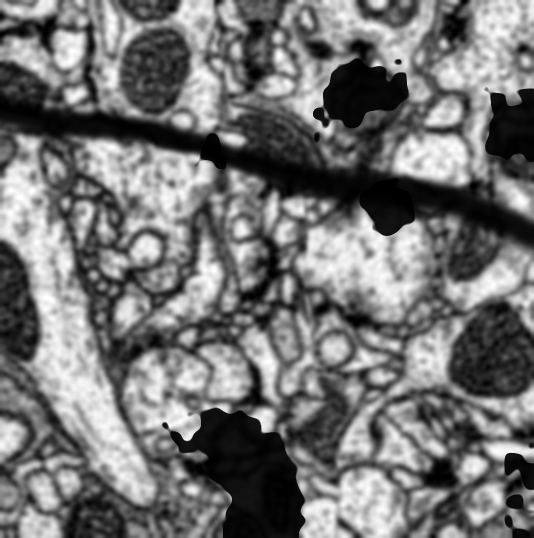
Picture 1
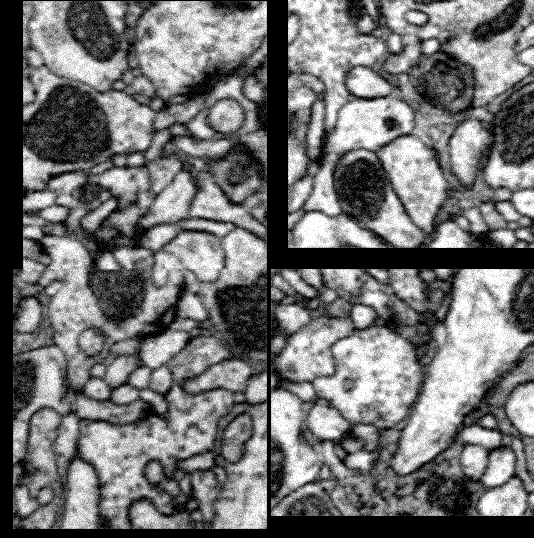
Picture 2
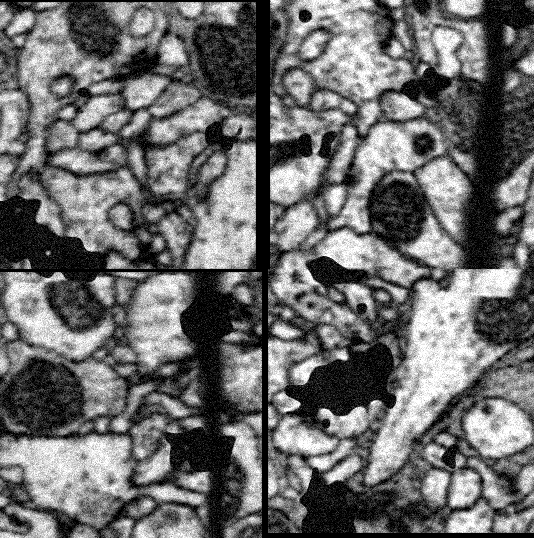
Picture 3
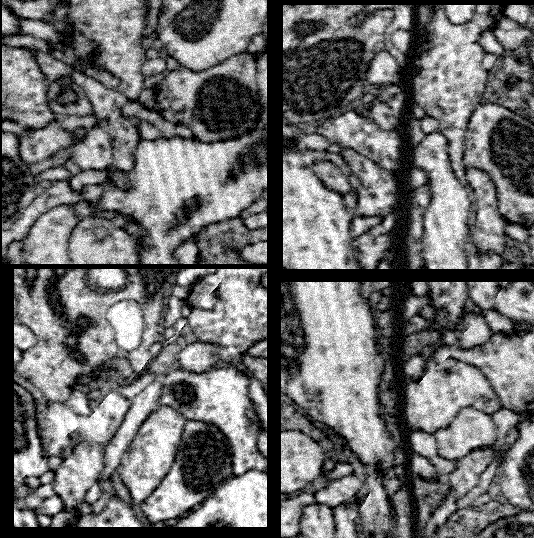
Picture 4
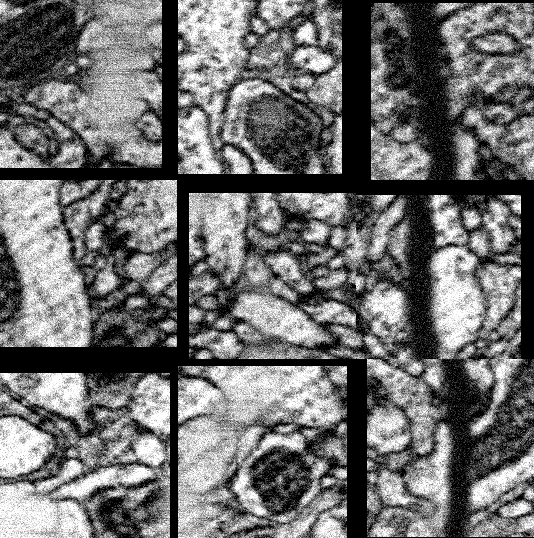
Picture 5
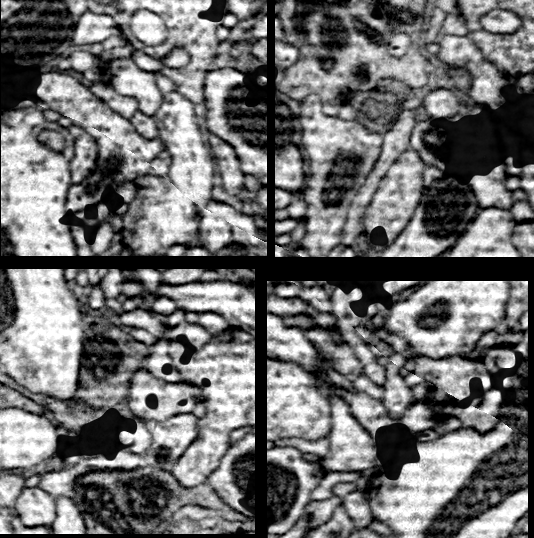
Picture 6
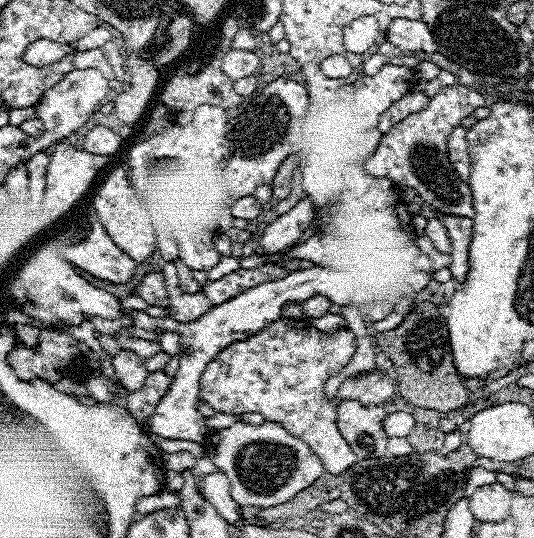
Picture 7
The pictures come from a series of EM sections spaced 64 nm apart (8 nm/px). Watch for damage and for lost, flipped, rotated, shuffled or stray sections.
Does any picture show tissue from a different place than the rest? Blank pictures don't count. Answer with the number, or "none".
none

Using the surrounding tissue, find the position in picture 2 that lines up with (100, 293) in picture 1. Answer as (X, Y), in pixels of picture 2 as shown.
(445, 274)

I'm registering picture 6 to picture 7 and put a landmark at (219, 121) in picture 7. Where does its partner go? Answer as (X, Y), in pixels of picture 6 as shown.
(298, 113)

